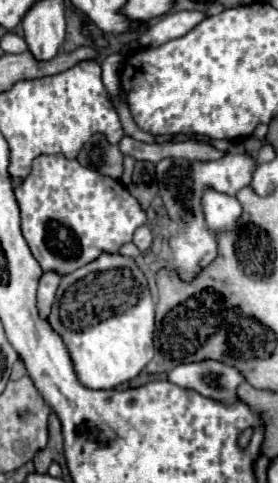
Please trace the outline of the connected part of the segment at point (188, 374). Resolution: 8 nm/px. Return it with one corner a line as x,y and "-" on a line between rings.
220,361
184,363
168,373
168,381
178,387
190,387
198,393
226,405
238,401
236,387
244,381
242,373

